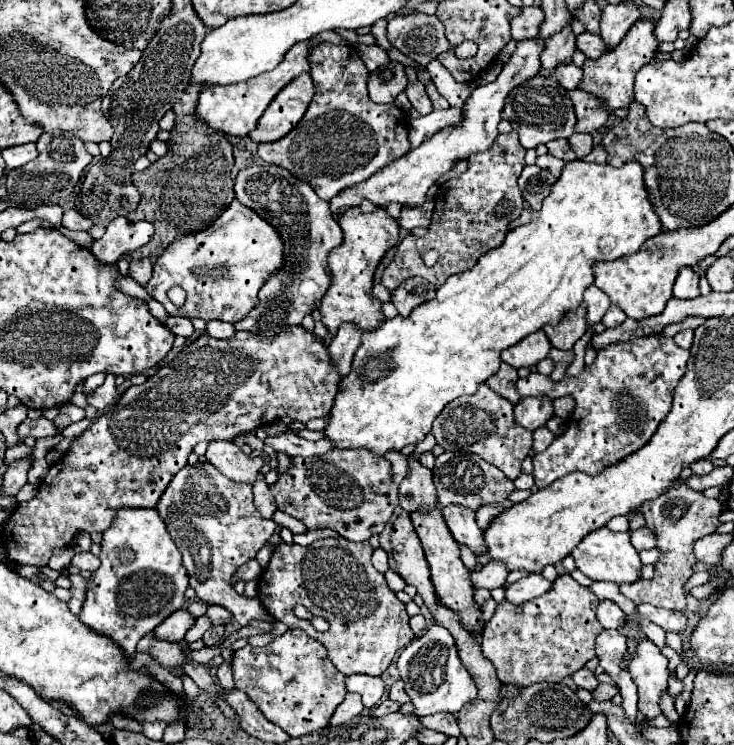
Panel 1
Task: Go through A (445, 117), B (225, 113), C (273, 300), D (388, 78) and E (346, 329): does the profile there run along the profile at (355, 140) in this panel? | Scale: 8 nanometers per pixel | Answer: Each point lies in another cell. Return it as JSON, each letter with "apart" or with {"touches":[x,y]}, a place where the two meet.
{"A":{"touches":[407,135]},"B":{"touches":[308,59]},"C":{"touches":[300,180]},"D":{"touches":[370,98]},"E":"apart"}

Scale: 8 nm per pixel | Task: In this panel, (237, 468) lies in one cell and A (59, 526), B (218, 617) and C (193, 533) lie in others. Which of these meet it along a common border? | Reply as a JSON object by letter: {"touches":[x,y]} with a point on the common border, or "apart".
{"A":{"touches":[221,439]},"B":"apart","C":{"touches":[227,476]}}

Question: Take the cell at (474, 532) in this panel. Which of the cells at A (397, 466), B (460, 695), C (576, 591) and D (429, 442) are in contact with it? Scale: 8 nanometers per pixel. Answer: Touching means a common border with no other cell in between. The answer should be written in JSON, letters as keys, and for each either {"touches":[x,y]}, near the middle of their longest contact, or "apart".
{"A":"apart","B":"apart","C":"apart","D":"apart"}

